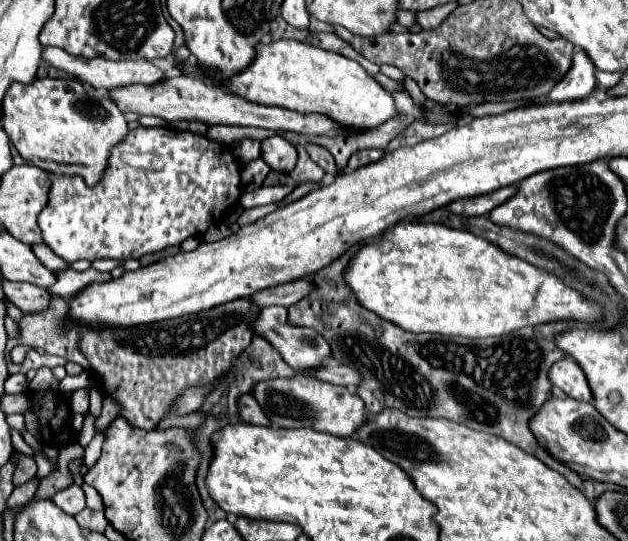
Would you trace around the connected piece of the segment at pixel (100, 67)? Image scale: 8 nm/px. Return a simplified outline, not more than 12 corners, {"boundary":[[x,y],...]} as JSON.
{"boundary":[[60,48],[42,58],[94,88],[154,86],[166,72],[144,60],[76,58]]}

